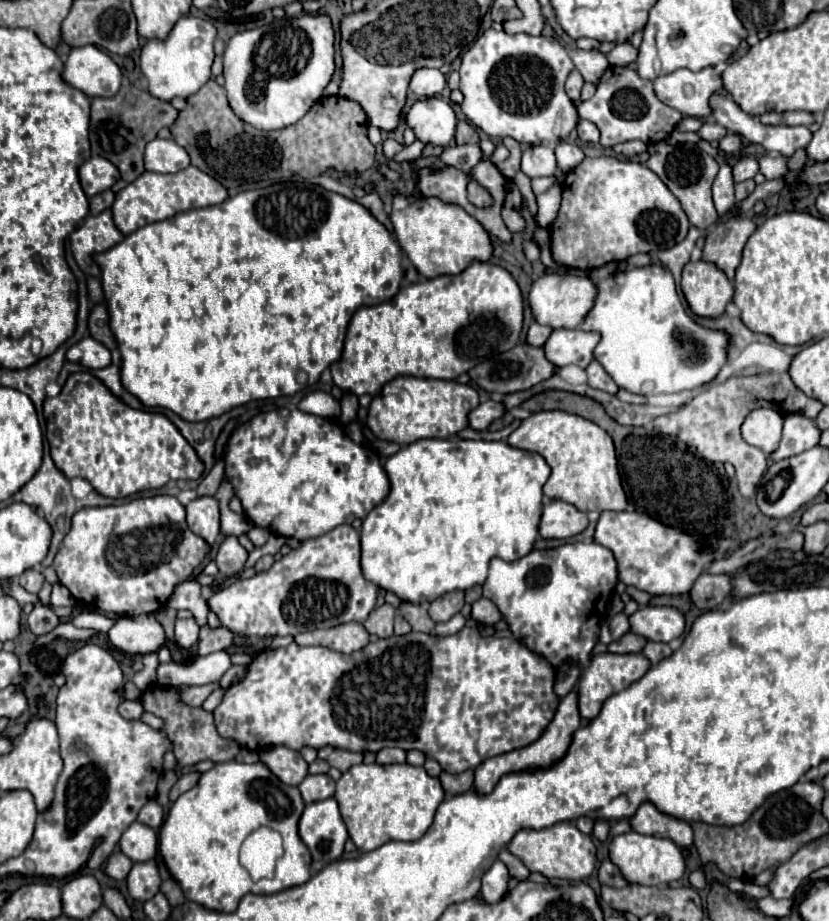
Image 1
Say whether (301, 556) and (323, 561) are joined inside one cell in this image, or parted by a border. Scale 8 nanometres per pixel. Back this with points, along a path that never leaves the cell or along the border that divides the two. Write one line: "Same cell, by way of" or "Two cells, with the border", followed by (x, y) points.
Same cell, by way of (311, 551)

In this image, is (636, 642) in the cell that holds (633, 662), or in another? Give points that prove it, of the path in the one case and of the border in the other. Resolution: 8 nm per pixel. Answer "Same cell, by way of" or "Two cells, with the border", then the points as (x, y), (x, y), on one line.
Two cells, with the border (608, 652), (617, 654), (642, 652)

